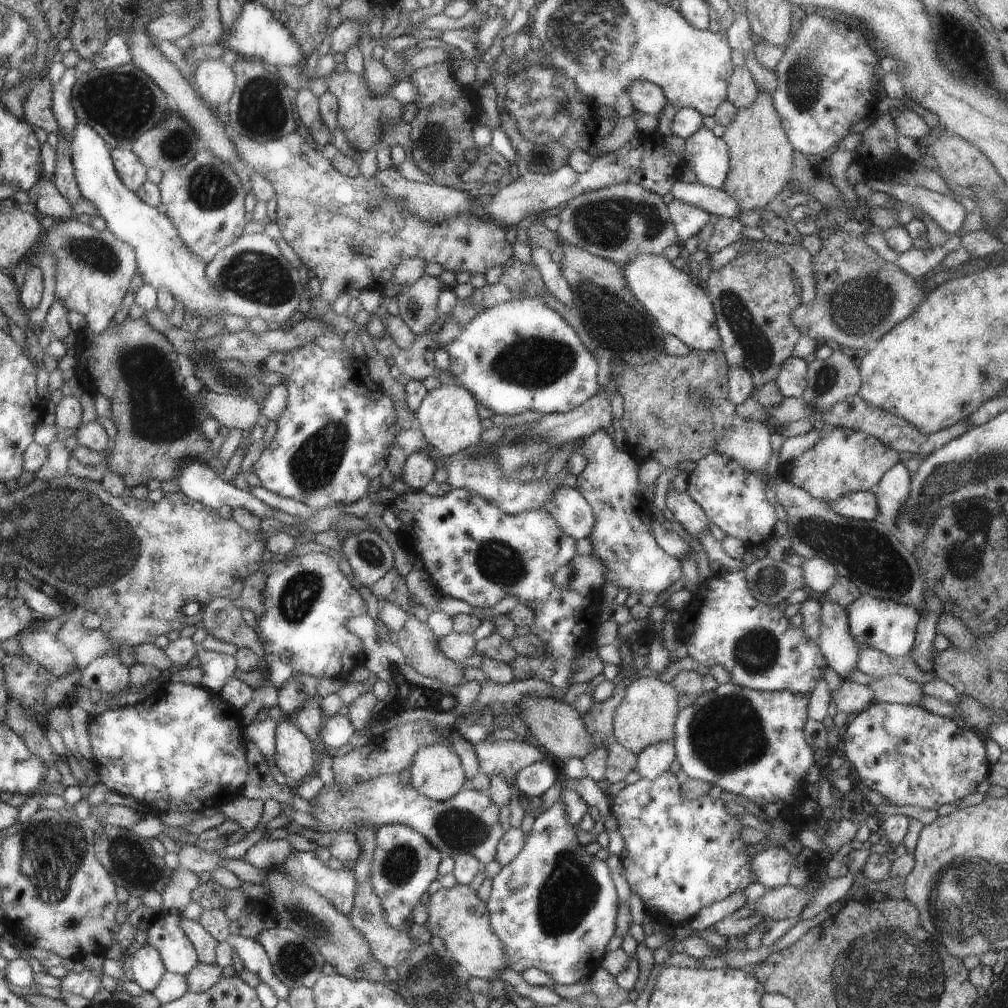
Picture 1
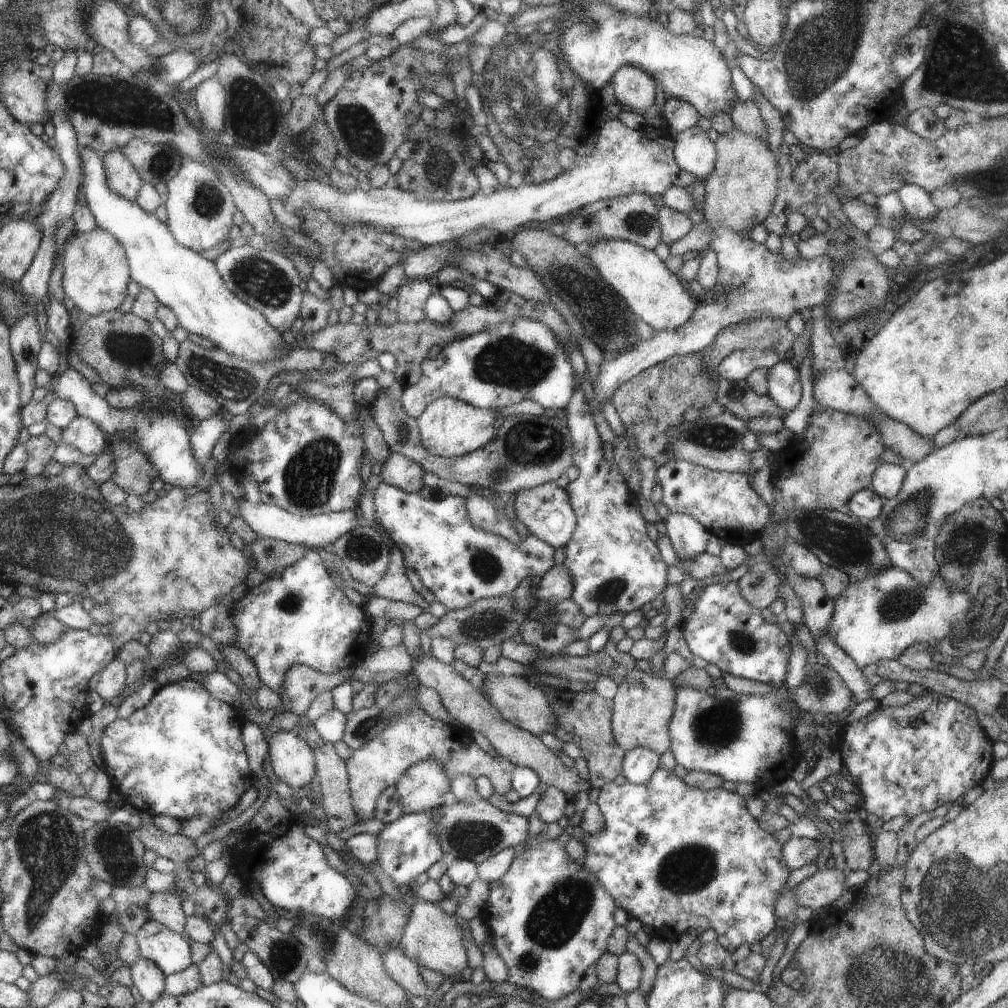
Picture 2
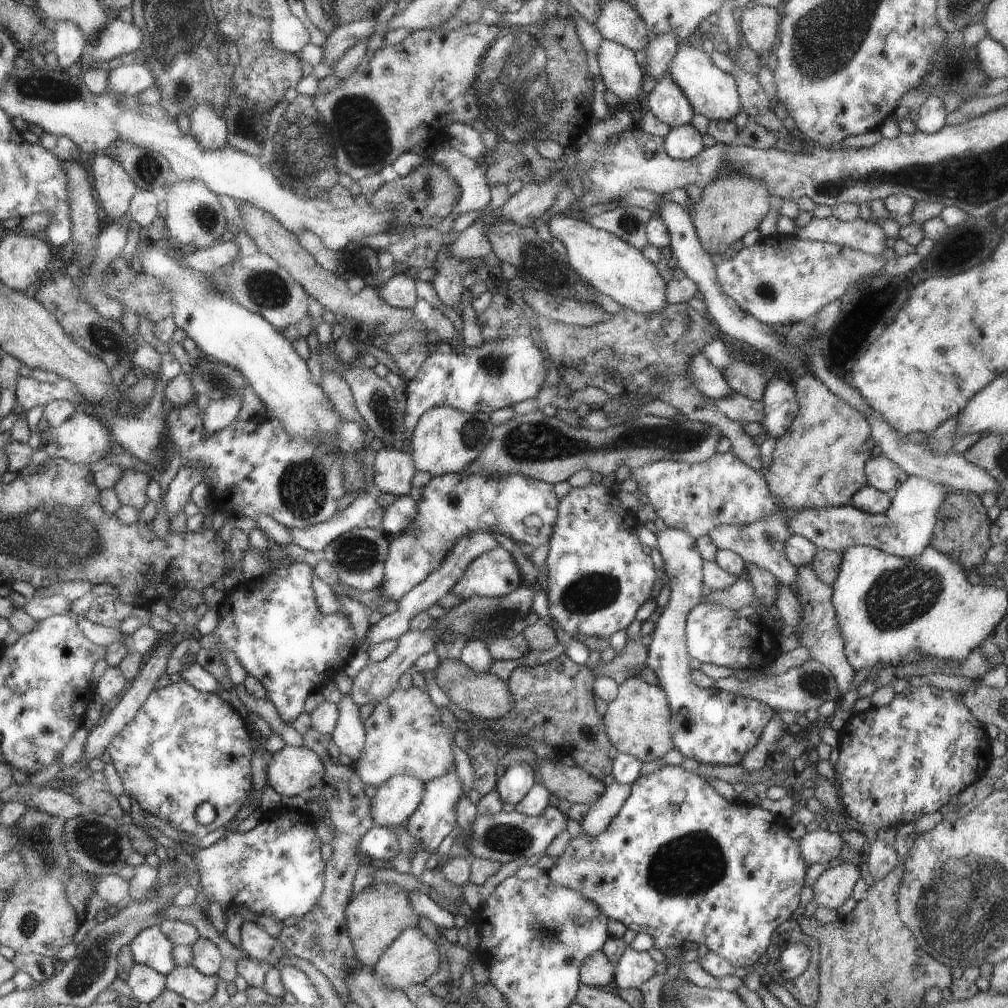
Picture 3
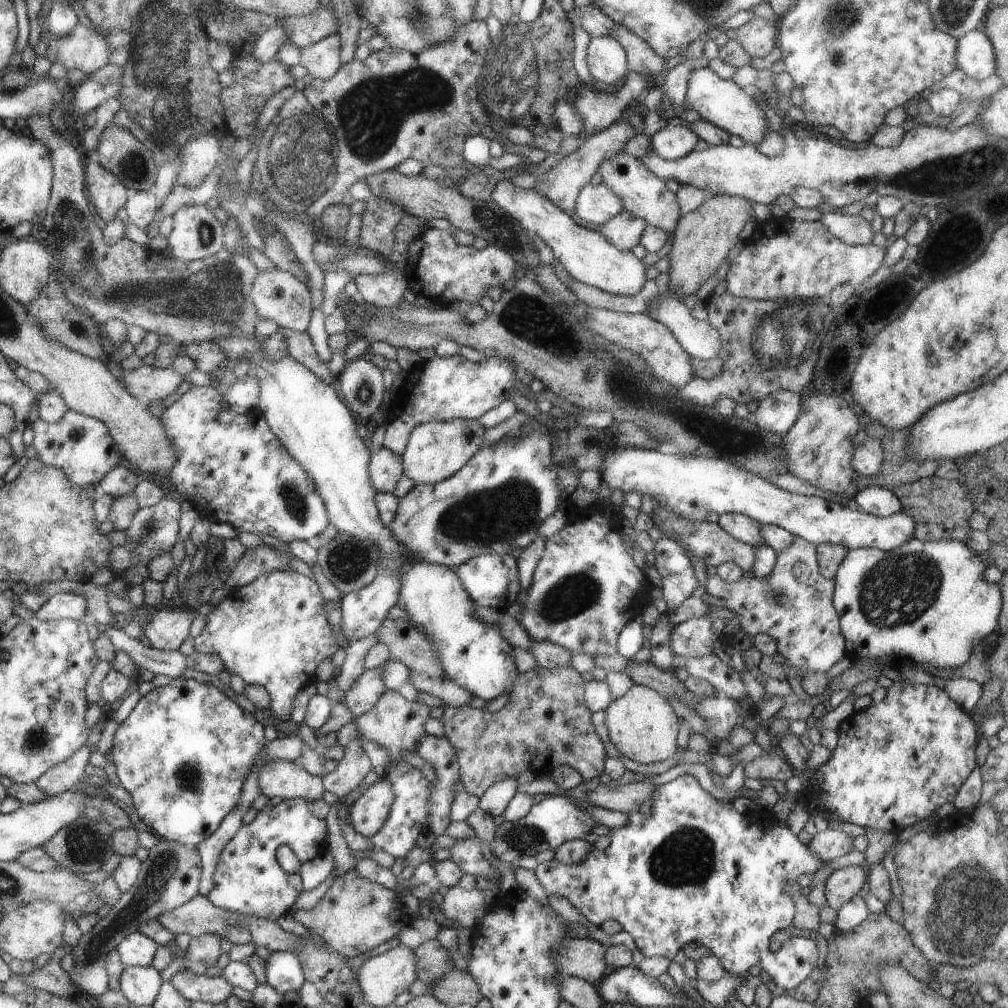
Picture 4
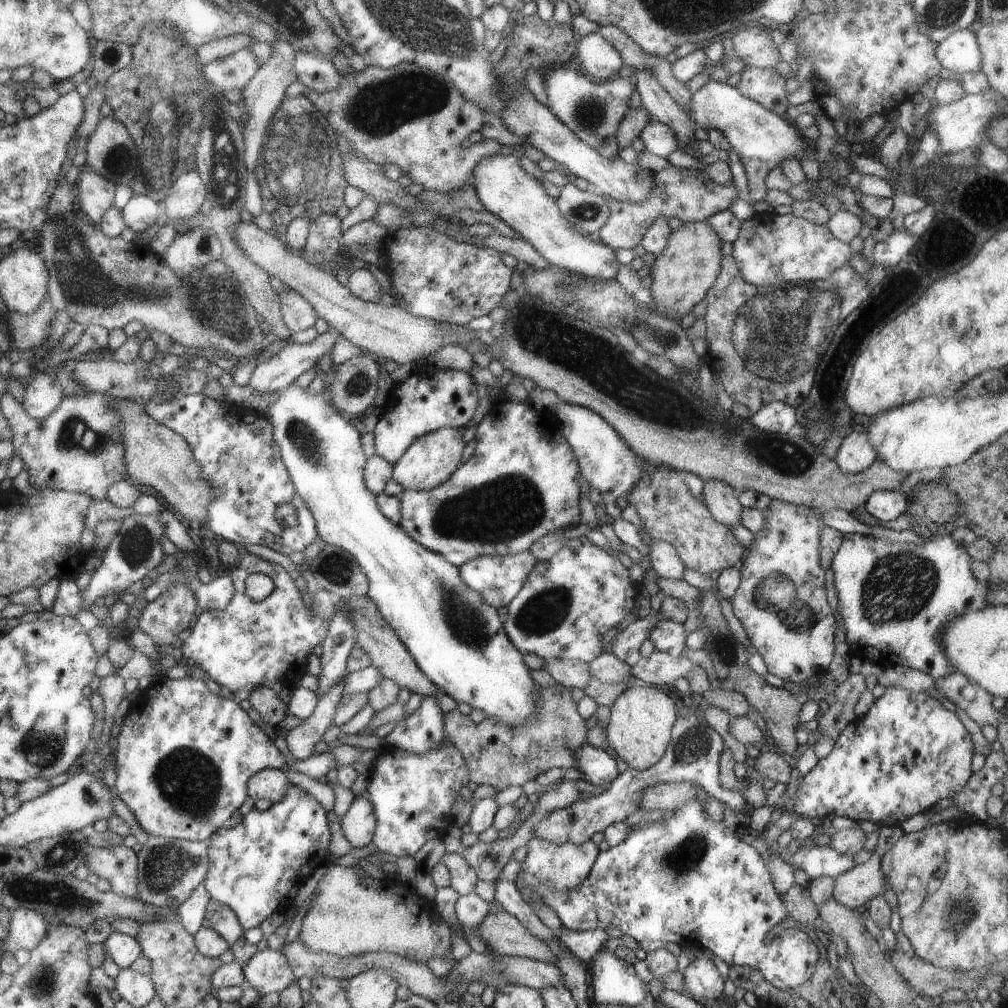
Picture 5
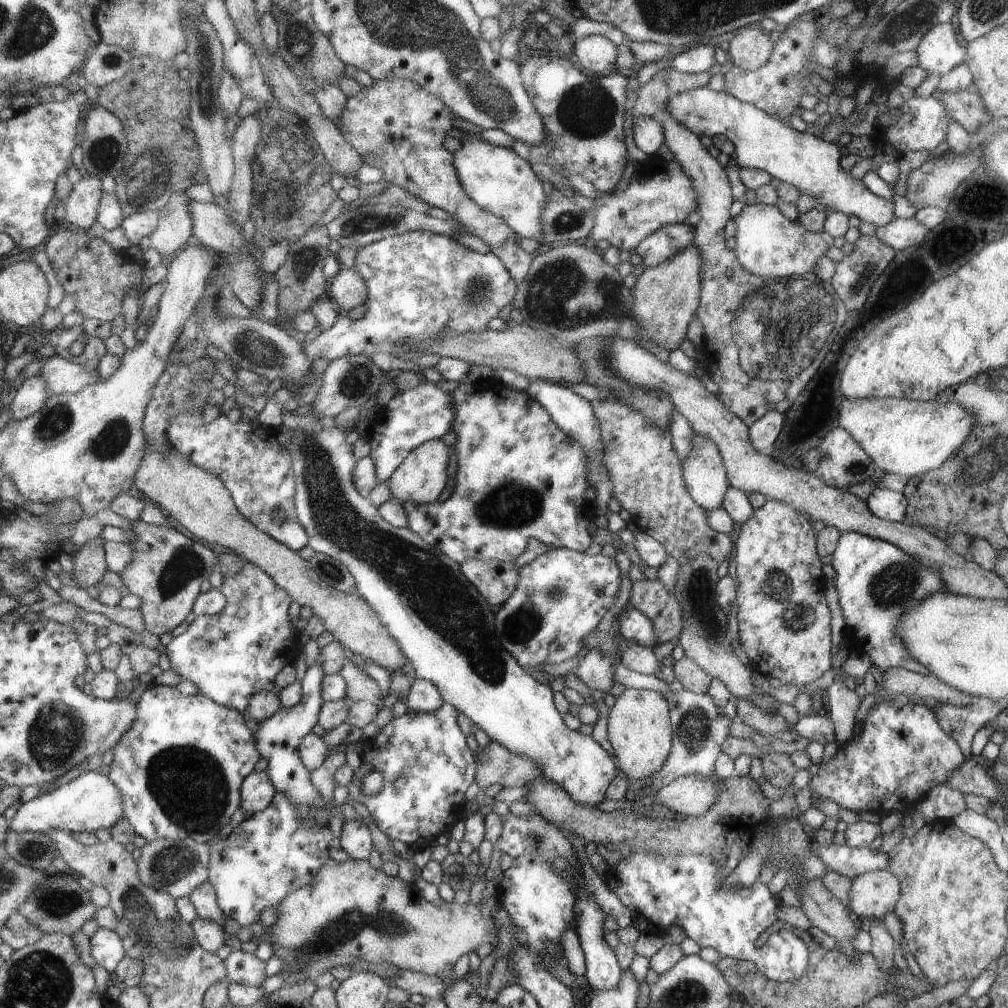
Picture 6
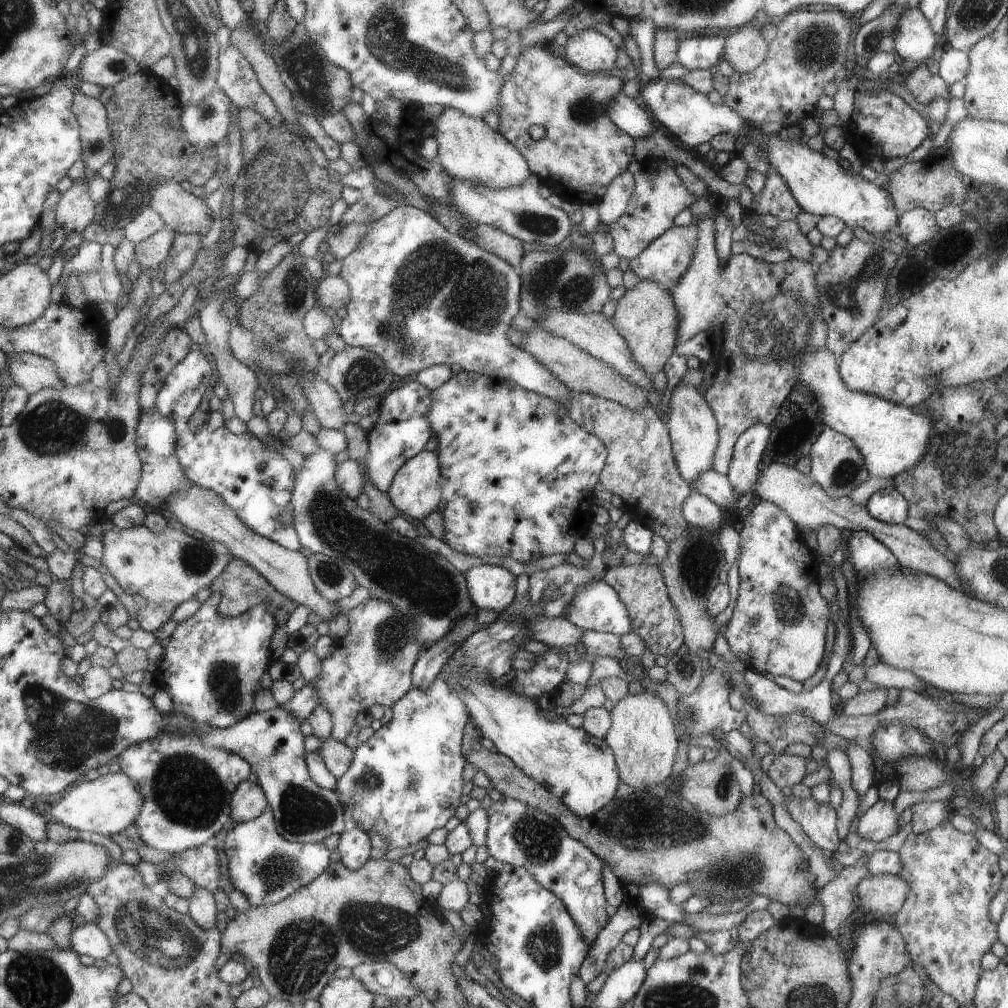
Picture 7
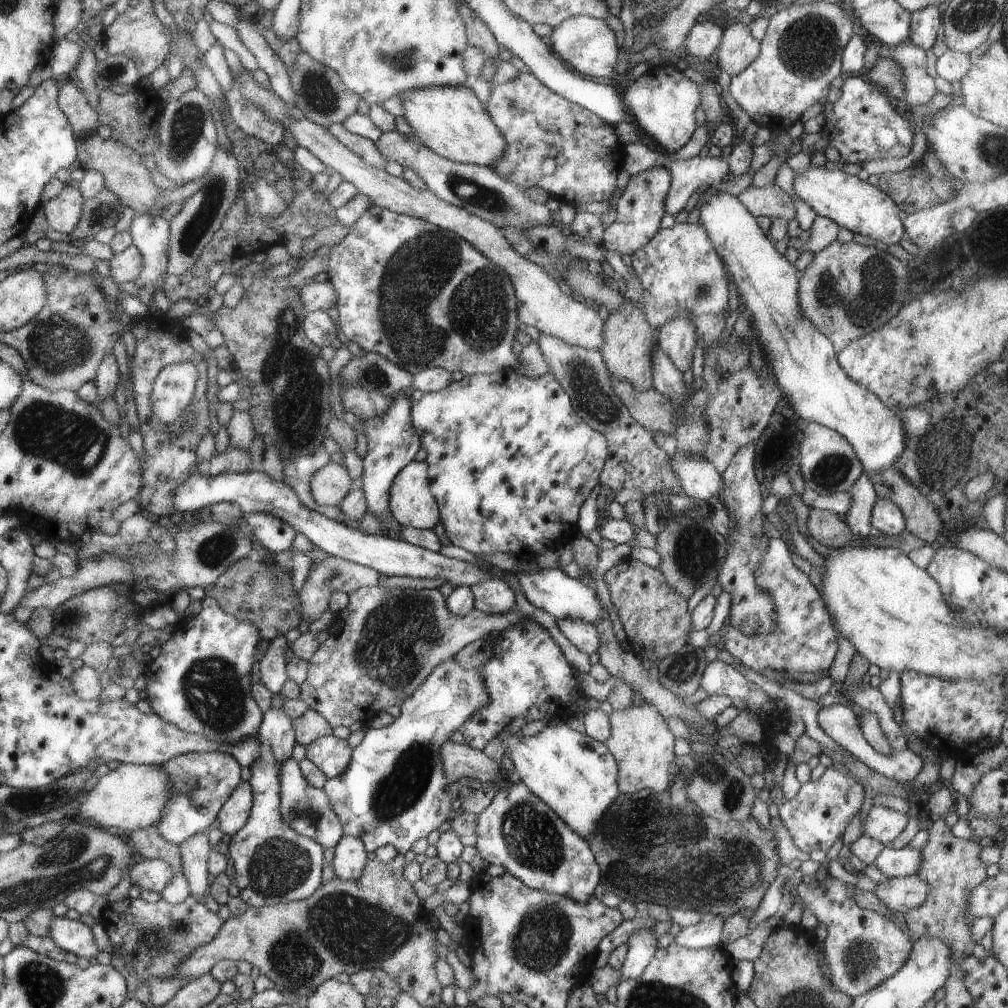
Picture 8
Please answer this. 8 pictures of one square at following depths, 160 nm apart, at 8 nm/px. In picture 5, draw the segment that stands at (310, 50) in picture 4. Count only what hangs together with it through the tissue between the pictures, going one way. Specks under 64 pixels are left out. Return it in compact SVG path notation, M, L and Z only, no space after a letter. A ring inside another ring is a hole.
M296 53L293 67L297 80L306 90L323 93L334 90L341 81L341 76L330 59L312 53Z

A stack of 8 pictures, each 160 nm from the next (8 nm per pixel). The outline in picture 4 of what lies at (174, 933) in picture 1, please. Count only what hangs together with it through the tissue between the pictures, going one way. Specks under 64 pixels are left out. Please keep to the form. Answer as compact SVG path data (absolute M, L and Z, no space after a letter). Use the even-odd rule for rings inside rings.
M136 931L122 939L114 950L119 954L119 959L126 967L134 966L151 966L152 958L159 944L151 938L144 936Z

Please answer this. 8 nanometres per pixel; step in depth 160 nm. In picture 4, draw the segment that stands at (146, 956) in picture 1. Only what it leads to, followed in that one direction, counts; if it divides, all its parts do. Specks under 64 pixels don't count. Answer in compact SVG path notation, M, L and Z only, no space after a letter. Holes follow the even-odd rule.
M130 965L120 977L120 992L137 1007L152 1007L162 986L160 972L150 966Z

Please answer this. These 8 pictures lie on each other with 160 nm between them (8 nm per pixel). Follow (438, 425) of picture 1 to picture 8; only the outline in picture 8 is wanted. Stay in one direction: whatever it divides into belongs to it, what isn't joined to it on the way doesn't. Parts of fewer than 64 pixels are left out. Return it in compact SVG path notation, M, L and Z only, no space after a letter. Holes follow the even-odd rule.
M412 461L396 476L390 490L391 513L401 527L434 530L441 522L435 495L431 493L430 478L426 461Z

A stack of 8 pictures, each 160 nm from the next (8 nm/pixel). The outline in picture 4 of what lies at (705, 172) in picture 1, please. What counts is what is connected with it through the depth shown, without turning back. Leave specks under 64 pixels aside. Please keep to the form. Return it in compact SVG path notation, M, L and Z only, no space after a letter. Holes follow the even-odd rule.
M672 122L653 136L651 146L658 156L675 161L693 151L698 135L686 124Z

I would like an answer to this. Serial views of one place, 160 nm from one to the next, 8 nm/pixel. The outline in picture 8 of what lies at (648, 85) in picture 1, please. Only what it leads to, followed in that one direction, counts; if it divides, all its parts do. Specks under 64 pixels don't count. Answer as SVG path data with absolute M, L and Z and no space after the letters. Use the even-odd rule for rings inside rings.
M580 15L564 19L553 28L550 34L550 48L558 54L559 59L567 66L572 66L577 73L590 78L600 78L601 81L619 79L619 52L615 32L612 31L604 19L597 19Z

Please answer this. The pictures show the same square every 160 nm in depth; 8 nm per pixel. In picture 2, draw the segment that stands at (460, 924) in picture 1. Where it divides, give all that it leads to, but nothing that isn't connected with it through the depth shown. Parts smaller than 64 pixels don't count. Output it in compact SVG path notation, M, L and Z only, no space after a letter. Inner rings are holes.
M420 898L419 902L413 907L399 948L403 949L419 965L428 967L434 972L440 972L446 977L452 977L456 973L462 972L468 962L466 950L464 950L461 942L461 922L455 924L453 917L454 914L450 916L442 912L440 902L431 903Z

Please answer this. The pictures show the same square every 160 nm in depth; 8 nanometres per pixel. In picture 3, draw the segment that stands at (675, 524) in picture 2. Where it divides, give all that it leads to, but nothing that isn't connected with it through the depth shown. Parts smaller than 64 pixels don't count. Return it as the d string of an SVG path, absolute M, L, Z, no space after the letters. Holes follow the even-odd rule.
M672 527L662 528L656 532L658 552L664 562L664 574L667 574L670 585L670 599L664 611L655 616L655 629L652 642L647 647L646 667L654 670L658 676L660 687L666 693L671 708L671 737L674 748L680 750L685 758L695 758L702 765L740 765L746 758L748 750L756 746L764 727L774 717L774 709L767 704L739 697L716 688L703 689L693 684L689 667L691 656L687 651L686 623L688 613L703 600L704 590L704 560L696 545L696 539L684 531Z

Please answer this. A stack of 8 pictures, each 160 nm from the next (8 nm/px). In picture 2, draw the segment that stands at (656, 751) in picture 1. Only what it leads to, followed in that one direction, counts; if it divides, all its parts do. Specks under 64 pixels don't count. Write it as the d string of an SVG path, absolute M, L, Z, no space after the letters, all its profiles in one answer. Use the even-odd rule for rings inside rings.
M640 747L625 751L621 773L629 783L644 784L658 769L660 755L657 752Z

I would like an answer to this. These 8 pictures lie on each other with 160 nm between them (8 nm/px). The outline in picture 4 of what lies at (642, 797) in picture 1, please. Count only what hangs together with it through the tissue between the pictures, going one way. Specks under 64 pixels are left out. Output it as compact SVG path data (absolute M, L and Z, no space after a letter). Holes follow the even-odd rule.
M682 775L671 782L656 786L651 810L644 814L629 814L630 819L626 826L613 828L612 834L608 835L610 837L610 846L608 848L598 850L592 844L587 857L581 863L568 865L553 860L544 861L536 866L534 872L544 890L548 895L554 894L554 896L566 898L594 926L600 927L606 920L616 920L623 930L632 936L637 944L637 949L646 957L663 956L672 960L680 948L682 949L685 944L694 942L694 944L706 946L708 950L711 950L725 970L728 970L732 975L744 976L756 970L770 974L772 982L786 991L794 990L797 986L800 986L812 974L812 970L817 967L818 947L816 942L810 938L792 934L788 940L782 943L778 950L772 952L769 950L770 936L793 924L795 904L790 895L785 892L785 882L797 881L798 876L802 876L802 874L814 875L818 870L822 870L824 866L828 866L830 861L823 861L823 858L820 858L820 855L817 855L808 845L800 842L798 837L787 826L780 826L780 824L774 824L774 822L766 824L766 820L760 820L754 812L748 811L748 814L745 814L737 811L734 807L724 808L718 799L702 789L698 780L692 775Z

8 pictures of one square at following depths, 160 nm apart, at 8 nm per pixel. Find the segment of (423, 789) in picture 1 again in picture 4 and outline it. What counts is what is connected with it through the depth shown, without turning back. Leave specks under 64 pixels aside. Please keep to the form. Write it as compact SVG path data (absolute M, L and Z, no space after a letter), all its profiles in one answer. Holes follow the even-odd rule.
M383 777L369 786L345 814L355 832L370 838L383 828L394 802L392 785Z

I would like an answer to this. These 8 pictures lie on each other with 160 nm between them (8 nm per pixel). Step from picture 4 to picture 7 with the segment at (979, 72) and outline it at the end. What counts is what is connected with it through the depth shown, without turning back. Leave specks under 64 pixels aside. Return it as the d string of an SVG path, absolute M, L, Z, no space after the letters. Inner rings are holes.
M912 8L898 20L894 51L908 64L931 64L940 54L936 47L939 39L920 8Z

